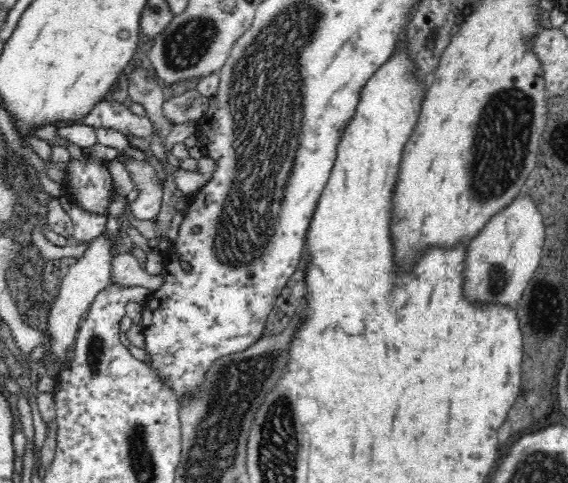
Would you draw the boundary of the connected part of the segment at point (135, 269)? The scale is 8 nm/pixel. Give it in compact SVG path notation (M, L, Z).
M126 249L112 258L109 285L121 287L143 286L156 291L162 283L161 274L152 275L141 268L141 263Z

